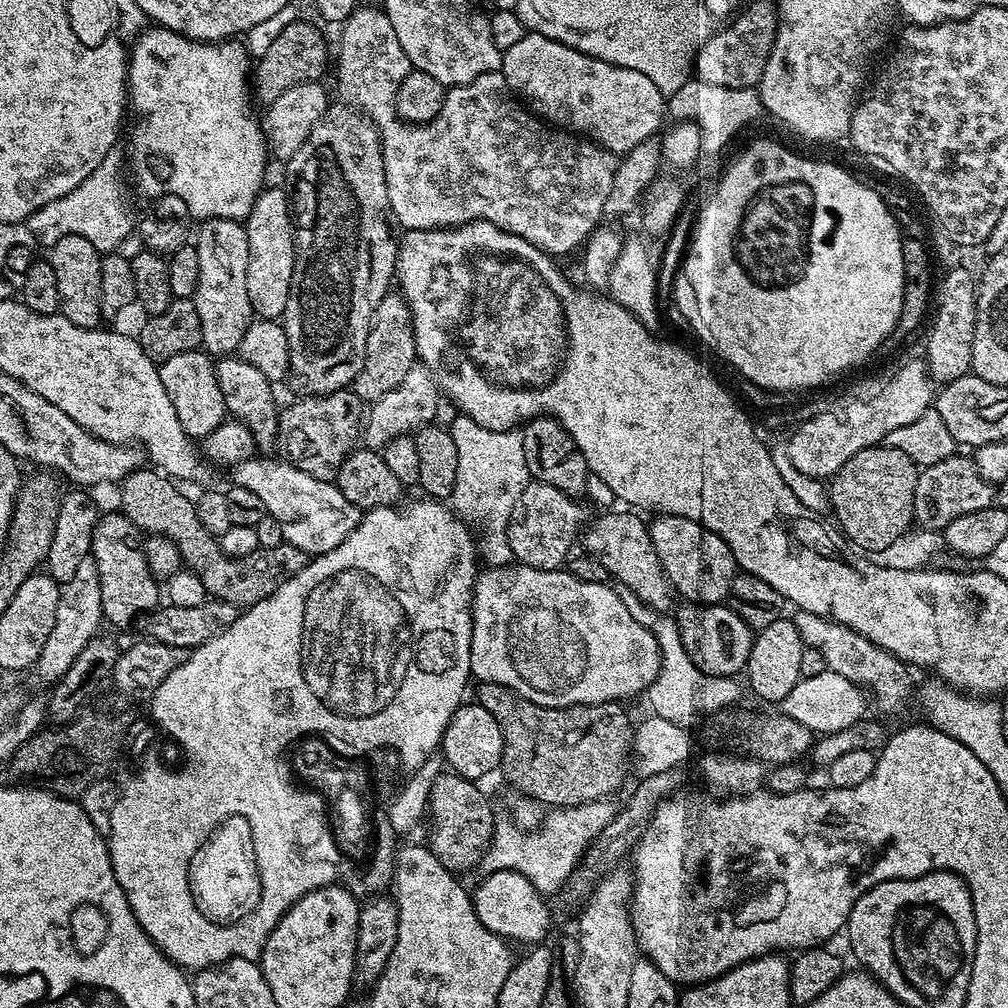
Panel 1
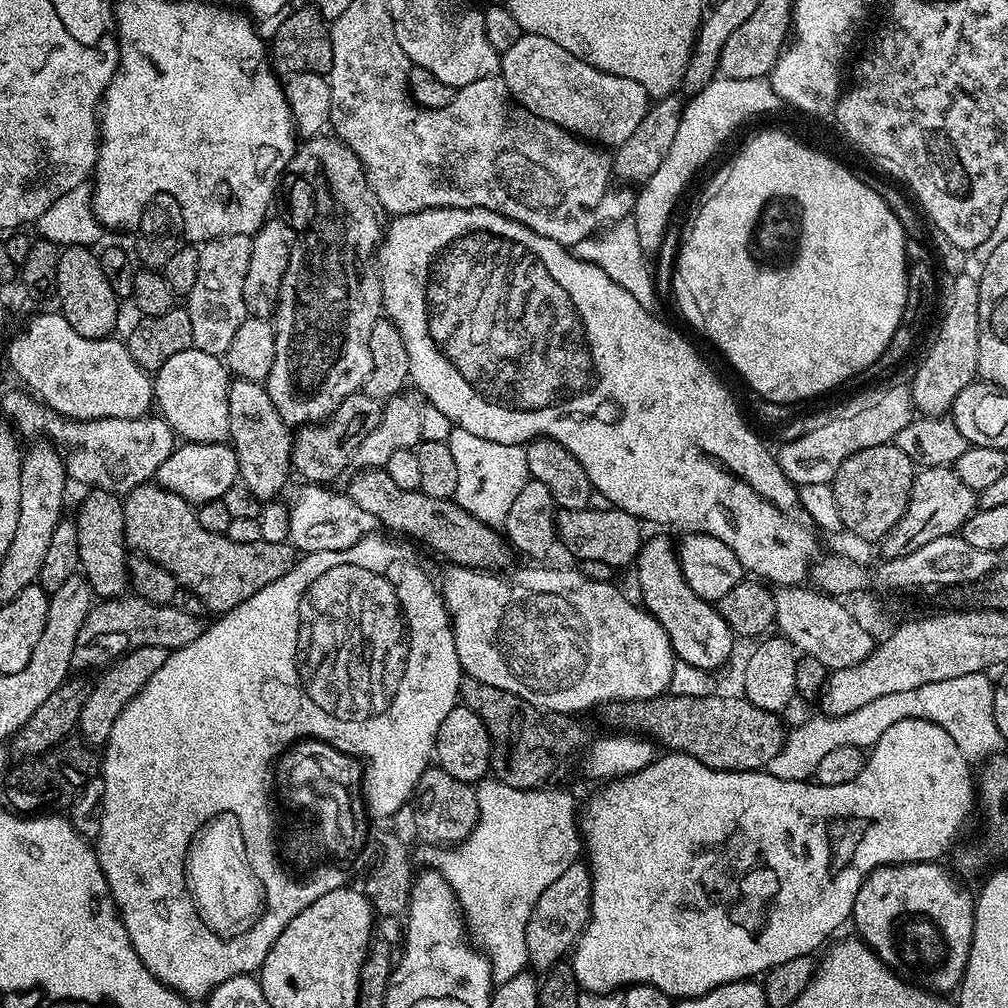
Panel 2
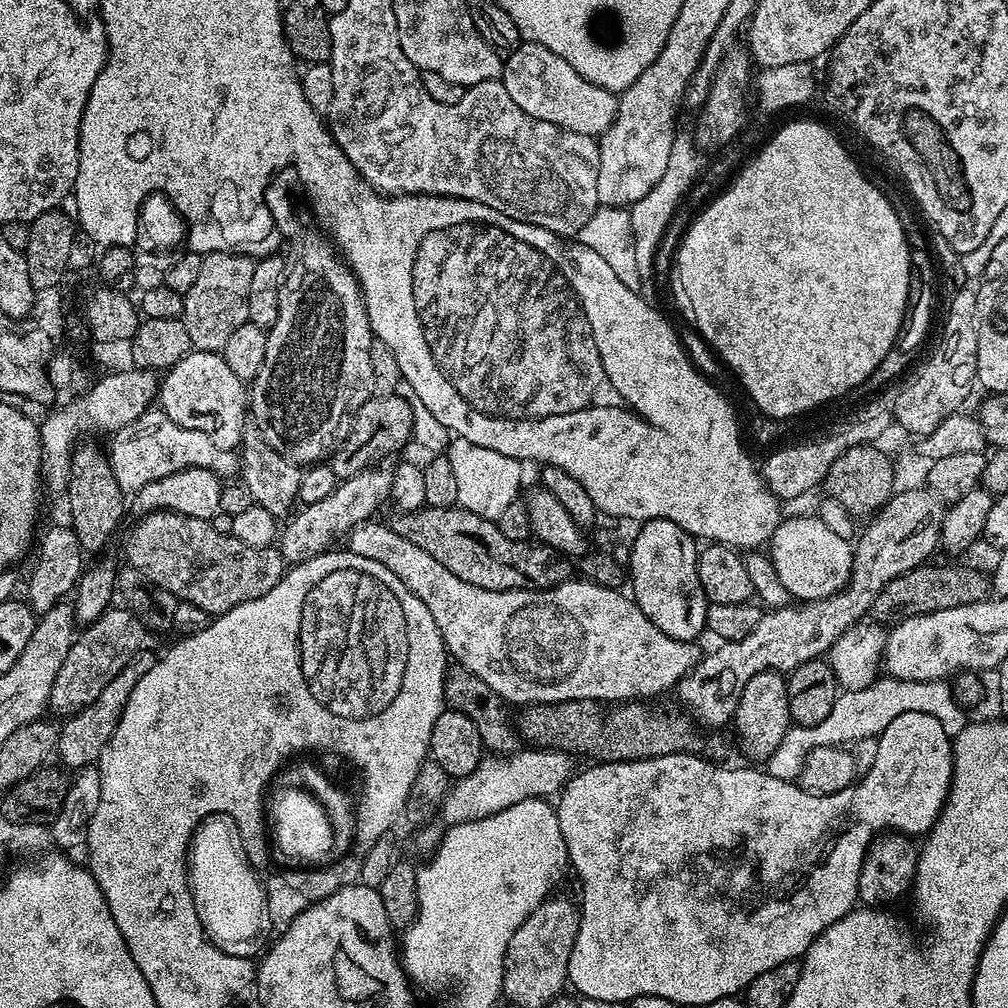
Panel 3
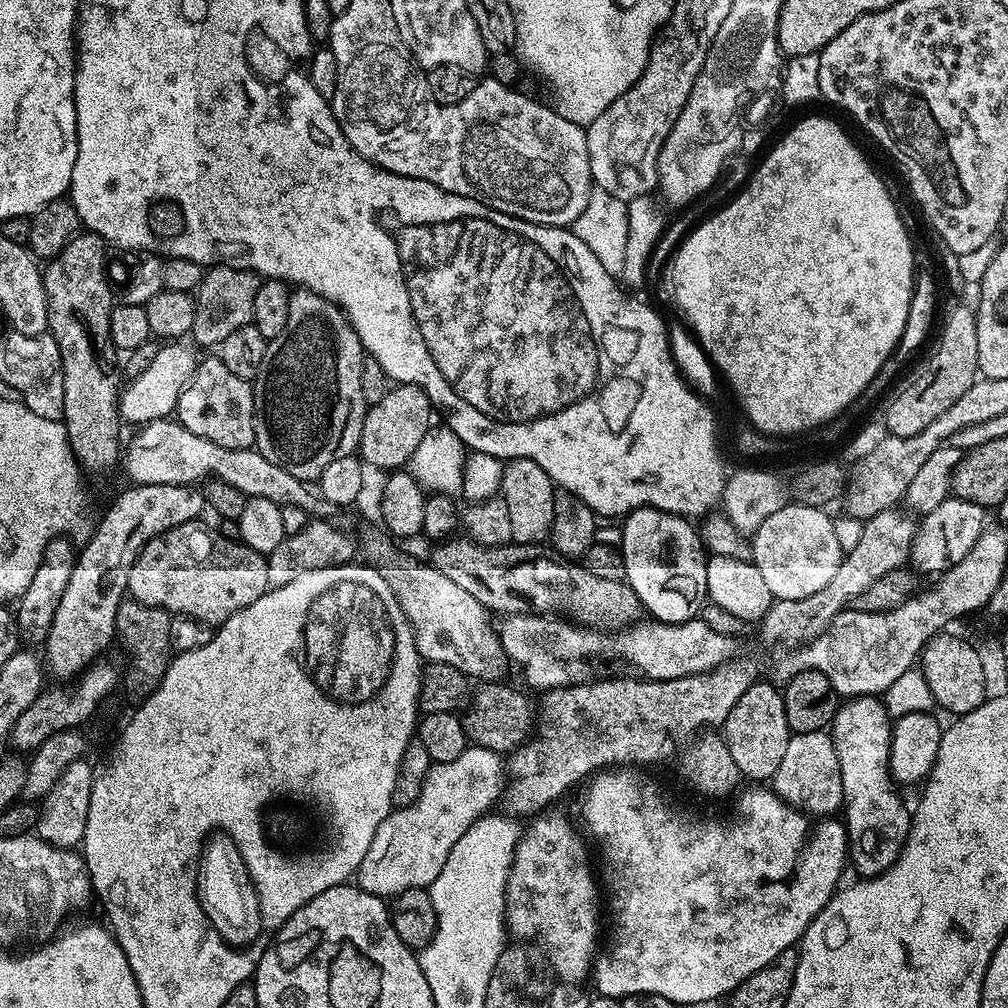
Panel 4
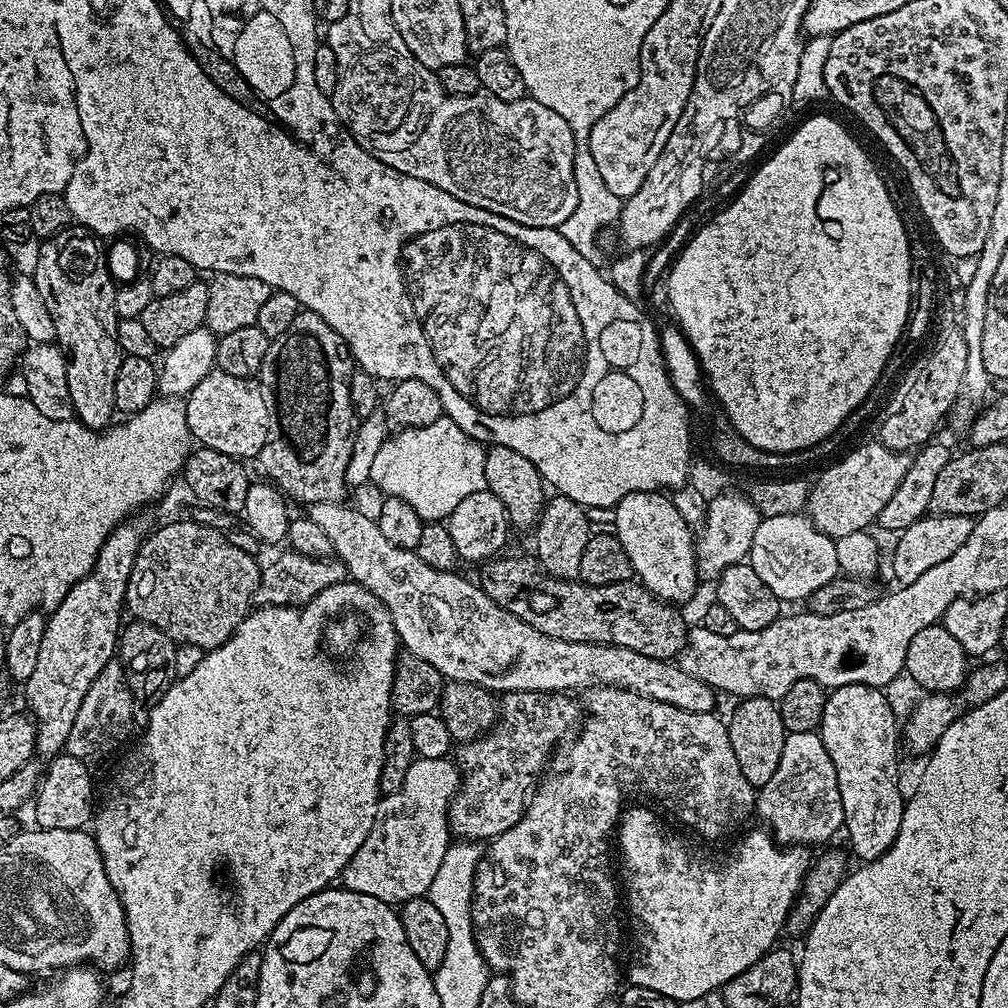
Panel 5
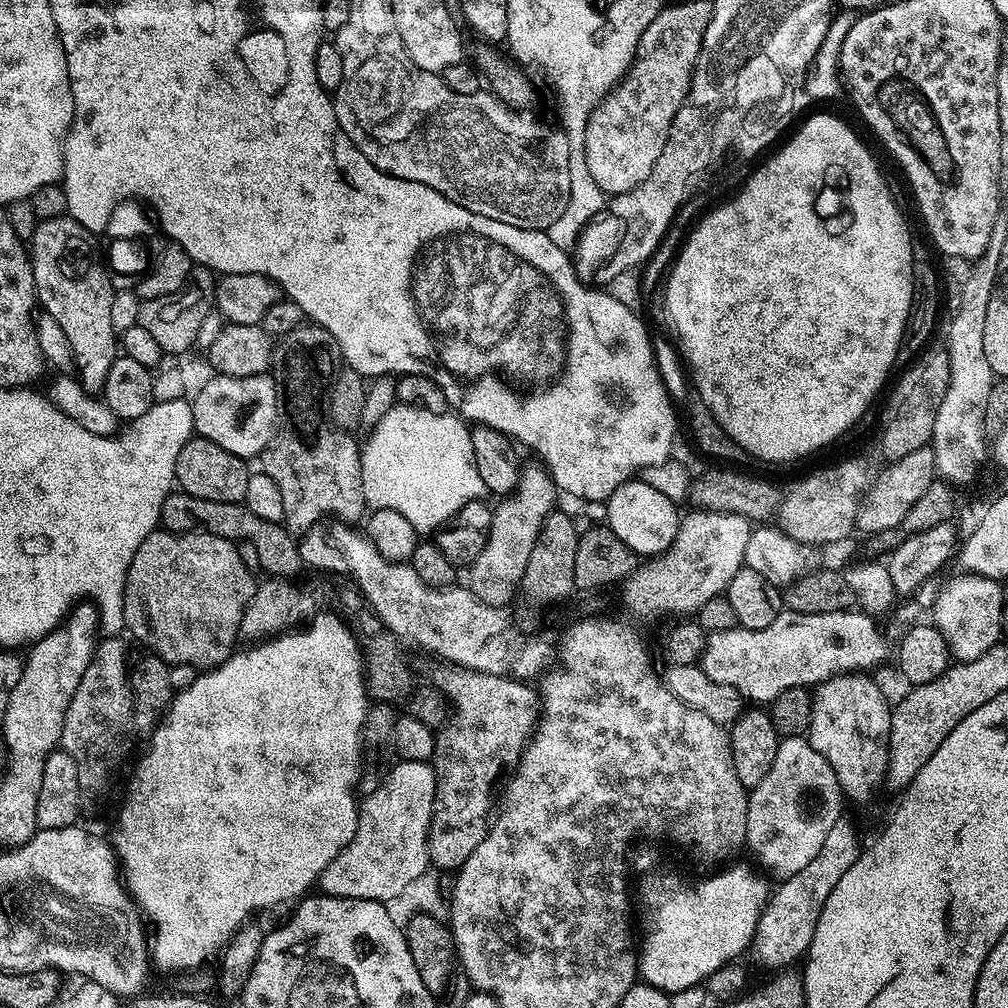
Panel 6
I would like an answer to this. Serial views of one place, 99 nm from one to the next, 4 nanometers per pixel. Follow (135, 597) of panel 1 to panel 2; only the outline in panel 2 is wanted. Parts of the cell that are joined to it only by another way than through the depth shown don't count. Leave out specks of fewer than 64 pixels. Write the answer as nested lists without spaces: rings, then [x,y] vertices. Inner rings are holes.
[[[92,488],[89,496],[74,513],[78,530],[80,572],[100,600],[115,600],[129,591],[128,557],[130,549],[124,539],[124,505],[121,497],[107,488]]]

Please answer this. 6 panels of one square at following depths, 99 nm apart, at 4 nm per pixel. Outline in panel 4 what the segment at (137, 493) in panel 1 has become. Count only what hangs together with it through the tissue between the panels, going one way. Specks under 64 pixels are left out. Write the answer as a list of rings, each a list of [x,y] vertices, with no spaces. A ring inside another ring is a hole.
[[[193,522],[191,524],[183,524],[182,526],[174,526],[170,530],[166,530],[162,534],[158,534],[150,542],[146,542],[146,546],[140,548],[140,552],[136,555],[134,566],[128,568],[128,590],[127,595],[133,600],[142,602],[146,606],[158,606],[165,608],[173,617],[187,616],[198,623],[207,626],[219,626],[225,624],[231,616],[238,610],[242,610],[246,606],[250,606],[250,602],[258,602],[258,598],[262,598],[262,594],[268,591],[270,585],[268,583],[268,575],[266,574],[266,566],[268,565],[265,553],[258,550],[250,550],[250,546],[240,543],[239,539],[231,540],[216,531],[215,527],[204,525],[204,522]]]

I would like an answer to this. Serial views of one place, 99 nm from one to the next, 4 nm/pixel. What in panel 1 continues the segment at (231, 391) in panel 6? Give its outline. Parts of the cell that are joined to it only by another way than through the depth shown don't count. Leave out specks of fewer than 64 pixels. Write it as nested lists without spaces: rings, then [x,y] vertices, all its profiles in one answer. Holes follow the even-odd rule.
[[[203,350],[178,354],[159,365],[162,384],[166,388],[180,428],[190,438],[203,438],[211,434],[226,419],[222,390],[218,386],[213,357]]]

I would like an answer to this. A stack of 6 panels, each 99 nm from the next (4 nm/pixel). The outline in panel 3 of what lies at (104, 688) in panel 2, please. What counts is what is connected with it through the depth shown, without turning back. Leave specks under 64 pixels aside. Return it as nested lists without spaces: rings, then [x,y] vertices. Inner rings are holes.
[[[153,651],[141,652],[135,660],[132,660],[119,672],[117,678],[114,678],[101,694],[98,694],[94,703],[69,717],[61,725],[57,753],[62,760],[60,762],[67,769],[79,770],[99,761],[102,750],[105,749],[106,743],[113,737],[114,730],[117,729],[130,694],[134,692],[134,687],[137,686],[143,674],[154,666],[156,659],[157,655]]]

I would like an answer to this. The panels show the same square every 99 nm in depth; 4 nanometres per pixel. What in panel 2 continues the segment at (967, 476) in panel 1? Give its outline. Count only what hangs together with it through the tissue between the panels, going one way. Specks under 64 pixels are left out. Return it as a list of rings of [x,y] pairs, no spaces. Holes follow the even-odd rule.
[[[920,468],[913,475],[912,489],[906,510],[898,518],[882,541],[883,555],[890,559],[910,554],[920,546],[942,535],[959,533],[964,523],[978,507],[978,492],[966,486],[955,470],[947,468]]]

